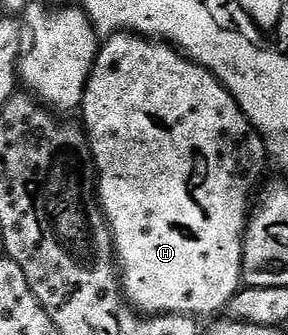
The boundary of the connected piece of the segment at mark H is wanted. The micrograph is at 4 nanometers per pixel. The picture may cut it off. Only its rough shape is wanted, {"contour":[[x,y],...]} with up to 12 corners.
{"contour":[[170,44],[99,46],[81,125],[126,300],[244,284],[267,144]]}

